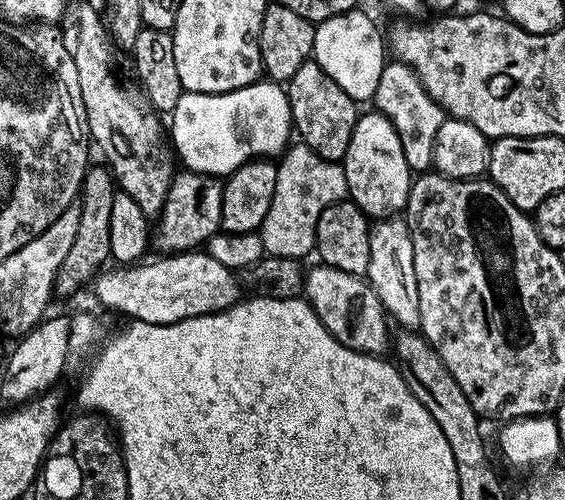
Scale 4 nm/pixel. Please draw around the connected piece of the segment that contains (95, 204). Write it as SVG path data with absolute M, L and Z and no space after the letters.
M89 167L84 175L78 197L80 205L78 231L70 251L66 253L66 258L62 261L62 266L58 266L54 287L57 297L74 295L88 279L89 283L105 267L104 260L107 261L110 257L110 213L114 207L117 191L118 185L107 167Z

